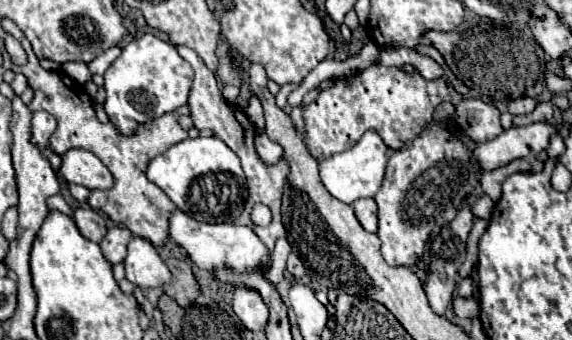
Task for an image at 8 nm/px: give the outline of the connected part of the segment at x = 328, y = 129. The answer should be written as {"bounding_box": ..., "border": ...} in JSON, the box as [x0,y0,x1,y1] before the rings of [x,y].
{"bounding_box":[303,63,449,157],"border":[[[375,63],[351,77],[337,79],[303,109],[307,127],[305,143],[313,157],[327,157],[353,147],[365,131],[376,131],[387,147],[401,149],[431,125],[435,107],[449,99],[449,85],[445,77],[429,81],[417,69],[407,73],[401,67]]]}

